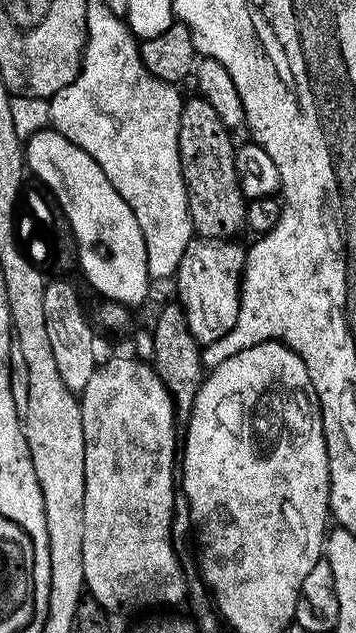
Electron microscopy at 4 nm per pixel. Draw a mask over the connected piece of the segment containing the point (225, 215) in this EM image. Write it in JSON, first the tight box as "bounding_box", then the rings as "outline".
{"bounding_box":[178,94,248,240],"outline":[[[199,94],[184,101],[178,150],[188,195],[188,209],[193,233],[202,240],[227,240],[245,227],[248,218],[246,197],[242,194],[236,173],[237,145],[232,144],[233,133],[224,125],[214,106]]]}

